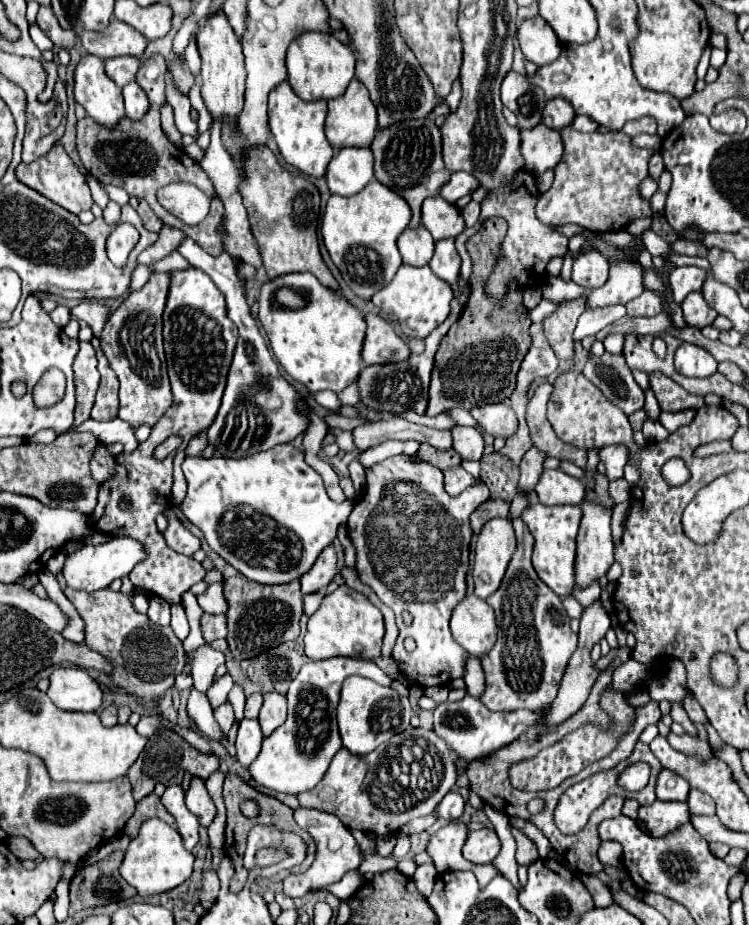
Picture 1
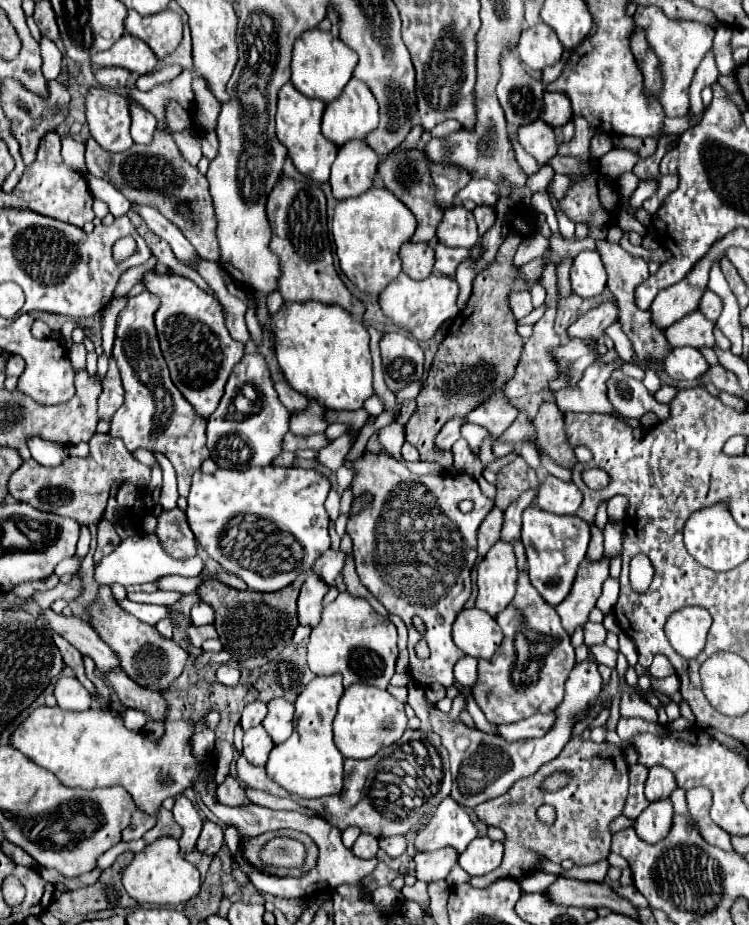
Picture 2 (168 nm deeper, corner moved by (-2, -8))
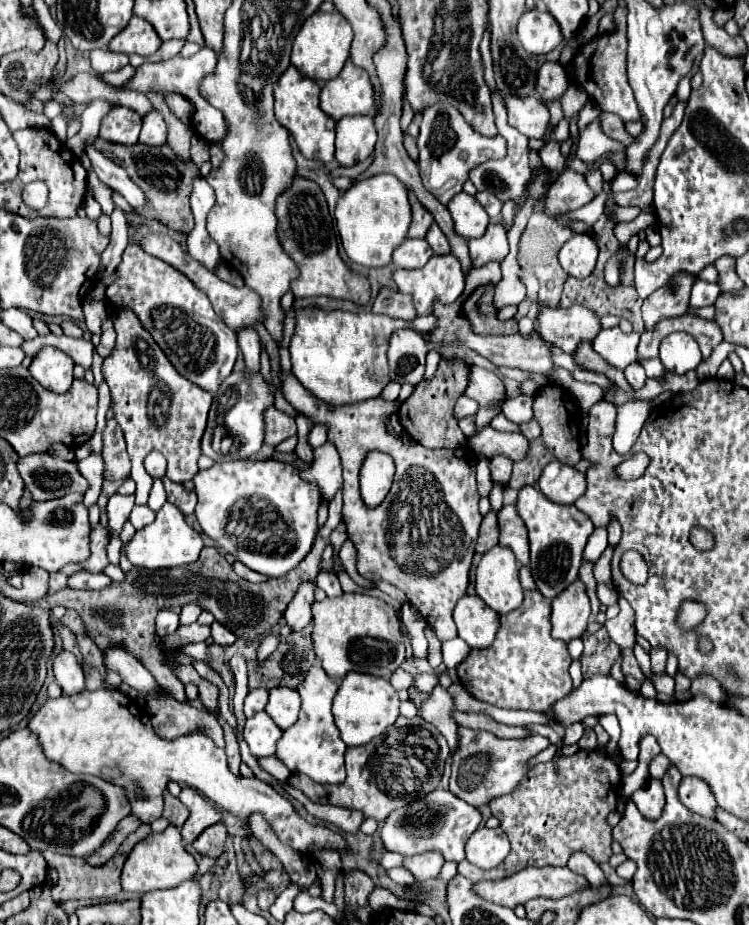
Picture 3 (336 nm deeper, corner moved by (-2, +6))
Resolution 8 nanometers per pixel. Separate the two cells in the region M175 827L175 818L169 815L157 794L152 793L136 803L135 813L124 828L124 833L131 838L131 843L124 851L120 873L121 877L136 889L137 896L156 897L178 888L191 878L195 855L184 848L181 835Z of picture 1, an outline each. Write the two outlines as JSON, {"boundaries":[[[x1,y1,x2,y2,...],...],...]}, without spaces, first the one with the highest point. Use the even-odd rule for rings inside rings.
{"boundaries":[[[154,793,146,796,146,799,143,801,136,803,135,813,127,821,124,833,131,839,137,837,141,825,143,825,146,820,153,818,159,818,163,820,163,822,169,824,169,826,176,827,175,818,169,815,169,812,165,809,165,805,161,803,160,796]],[[159,818,146,820,141,825,139,835,131,839,124,854,120,866,121,877,136,889,137,896,143,898,156,897,178,888,191,878,194,870,195,855,184,848,178,830]]]}

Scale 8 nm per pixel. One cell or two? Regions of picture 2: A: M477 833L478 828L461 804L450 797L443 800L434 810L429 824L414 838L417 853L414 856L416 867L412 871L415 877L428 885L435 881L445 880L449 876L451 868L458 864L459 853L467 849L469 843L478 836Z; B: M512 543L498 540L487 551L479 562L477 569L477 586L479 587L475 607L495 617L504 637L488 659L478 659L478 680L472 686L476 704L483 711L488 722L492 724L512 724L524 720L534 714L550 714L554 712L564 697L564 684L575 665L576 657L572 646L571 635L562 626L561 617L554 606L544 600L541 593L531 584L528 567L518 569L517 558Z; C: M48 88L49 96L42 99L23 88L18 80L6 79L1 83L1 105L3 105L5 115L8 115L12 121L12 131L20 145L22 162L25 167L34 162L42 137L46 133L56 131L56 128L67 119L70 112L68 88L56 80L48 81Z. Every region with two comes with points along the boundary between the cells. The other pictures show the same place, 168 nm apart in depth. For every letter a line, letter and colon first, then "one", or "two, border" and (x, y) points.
A: two, border (417, 852), (450, 846), (458, 854)
B: two, border (518, 569), (514, 593), (508, 604), (496, 617)
C: one

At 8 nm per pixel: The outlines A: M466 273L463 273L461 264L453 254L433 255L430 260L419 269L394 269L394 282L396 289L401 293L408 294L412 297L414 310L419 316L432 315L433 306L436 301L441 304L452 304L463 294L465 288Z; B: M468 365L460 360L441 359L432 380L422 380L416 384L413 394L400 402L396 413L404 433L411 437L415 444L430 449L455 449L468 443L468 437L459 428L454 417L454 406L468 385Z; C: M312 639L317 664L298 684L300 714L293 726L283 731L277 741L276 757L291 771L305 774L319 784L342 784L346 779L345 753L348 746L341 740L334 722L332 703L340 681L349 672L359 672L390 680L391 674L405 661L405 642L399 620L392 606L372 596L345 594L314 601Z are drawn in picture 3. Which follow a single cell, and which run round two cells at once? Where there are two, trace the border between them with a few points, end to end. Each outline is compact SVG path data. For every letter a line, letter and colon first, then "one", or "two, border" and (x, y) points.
A: one
B: one
C: two, border (318, 662), (322, 669), (338, 684)

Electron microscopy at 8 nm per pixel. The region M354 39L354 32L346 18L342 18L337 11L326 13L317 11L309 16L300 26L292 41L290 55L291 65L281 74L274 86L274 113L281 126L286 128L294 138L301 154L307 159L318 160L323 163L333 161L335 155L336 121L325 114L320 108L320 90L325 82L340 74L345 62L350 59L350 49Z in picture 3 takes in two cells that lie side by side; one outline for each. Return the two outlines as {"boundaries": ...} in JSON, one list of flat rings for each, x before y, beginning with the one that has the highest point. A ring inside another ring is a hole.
{"boundaries":[[[317,11,305,20,292,41,291,65,295,66,302,76,311,78,321,86,325,85,325,82,340,74,345,62,350,59,353,39,352,27,341,14,337,11,331,13]],[[289,65,274,86,274,113,305,158,329,163,335,155,336,121,321,110,320,90,321,85,302,76,295,66]]]}

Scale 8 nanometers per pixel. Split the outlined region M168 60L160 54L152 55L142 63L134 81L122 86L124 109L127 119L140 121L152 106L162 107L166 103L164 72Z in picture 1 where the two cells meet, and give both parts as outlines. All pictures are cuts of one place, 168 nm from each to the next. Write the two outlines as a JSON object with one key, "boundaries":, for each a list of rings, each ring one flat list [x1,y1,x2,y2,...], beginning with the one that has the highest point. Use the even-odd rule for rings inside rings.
{"boundaries":[[[154,54,137,71,134,81,145,91,152,106,162,107,166,103,164,72,167,69,168,60,160,54]],[[132,81,126,86,122,86,122,94,126,118,132,121,142,120,152,107,145,91,139,87,137,81]]]}

